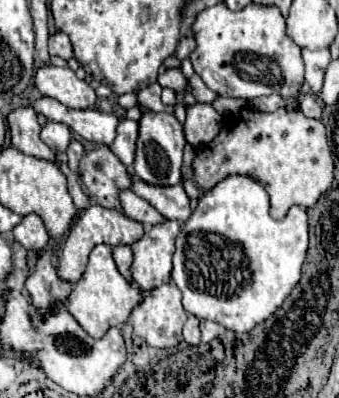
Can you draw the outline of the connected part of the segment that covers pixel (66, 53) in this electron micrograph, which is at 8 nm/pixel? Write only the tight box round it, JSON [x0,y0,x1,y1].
[49,31,73,59]

